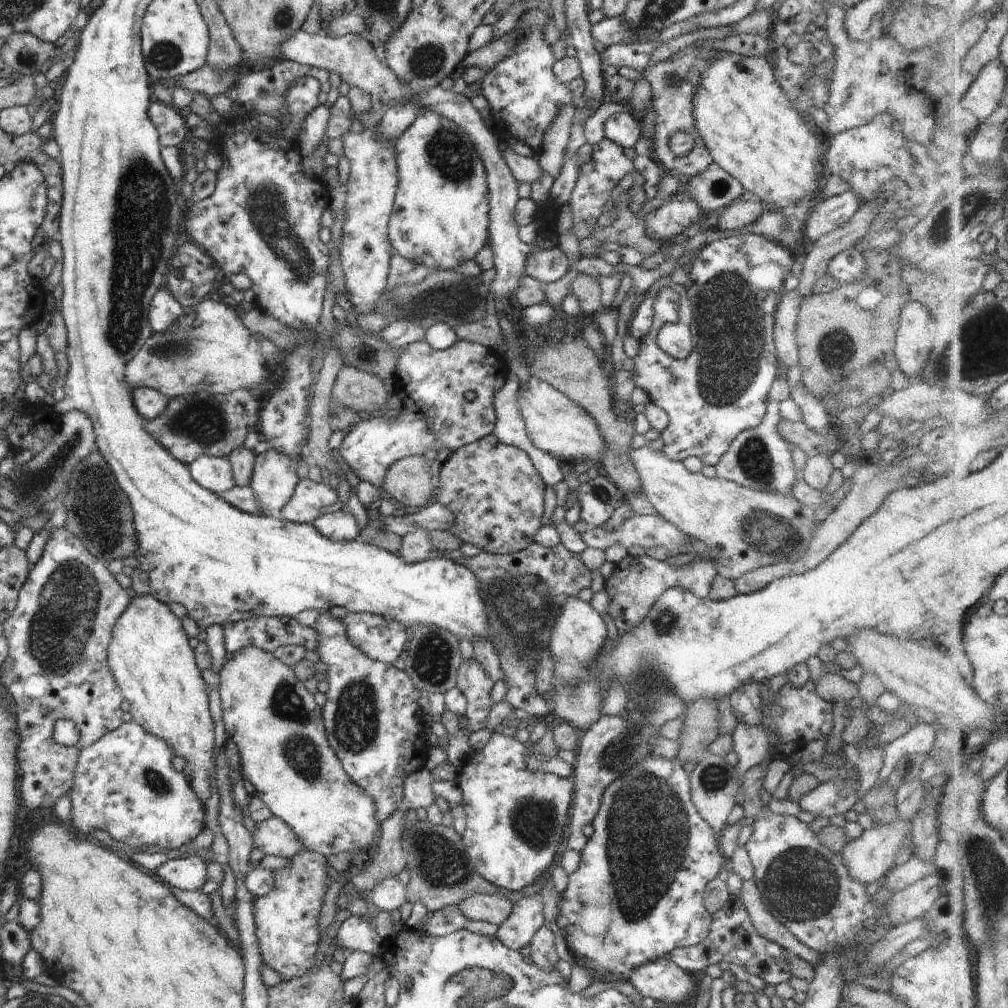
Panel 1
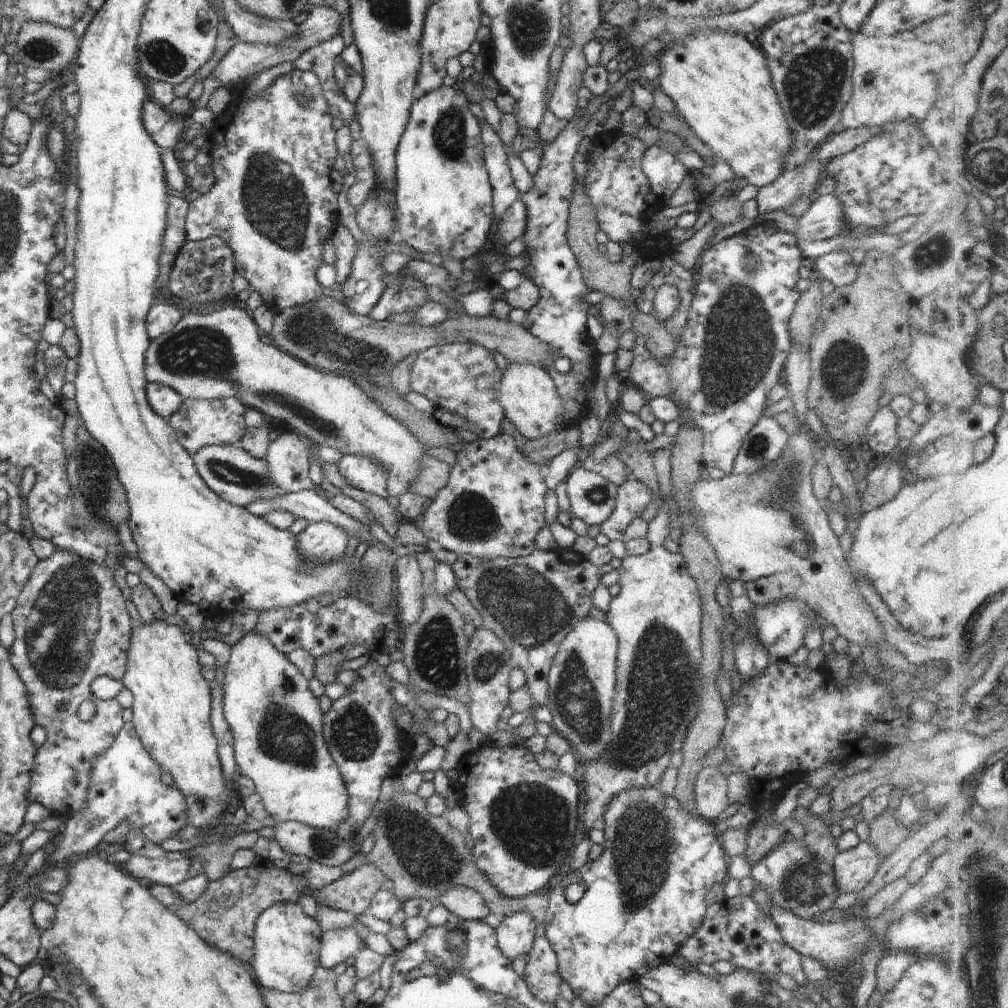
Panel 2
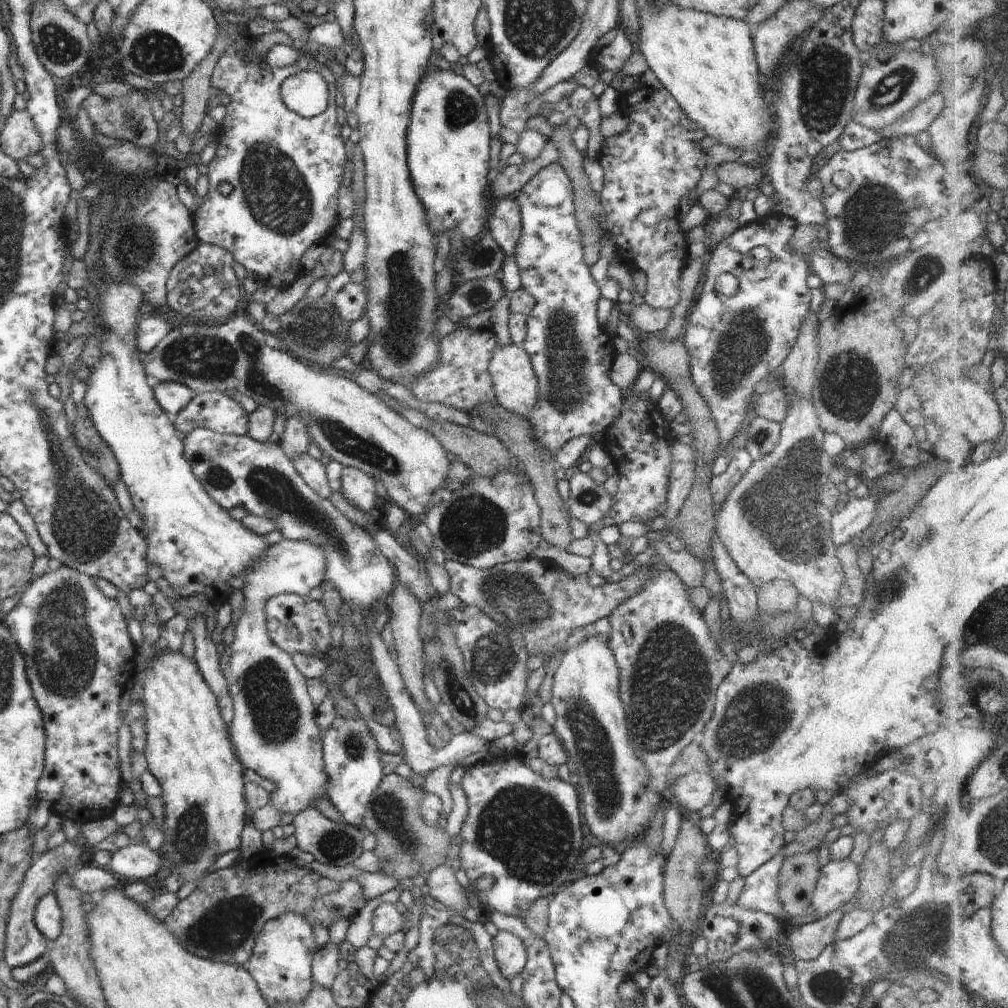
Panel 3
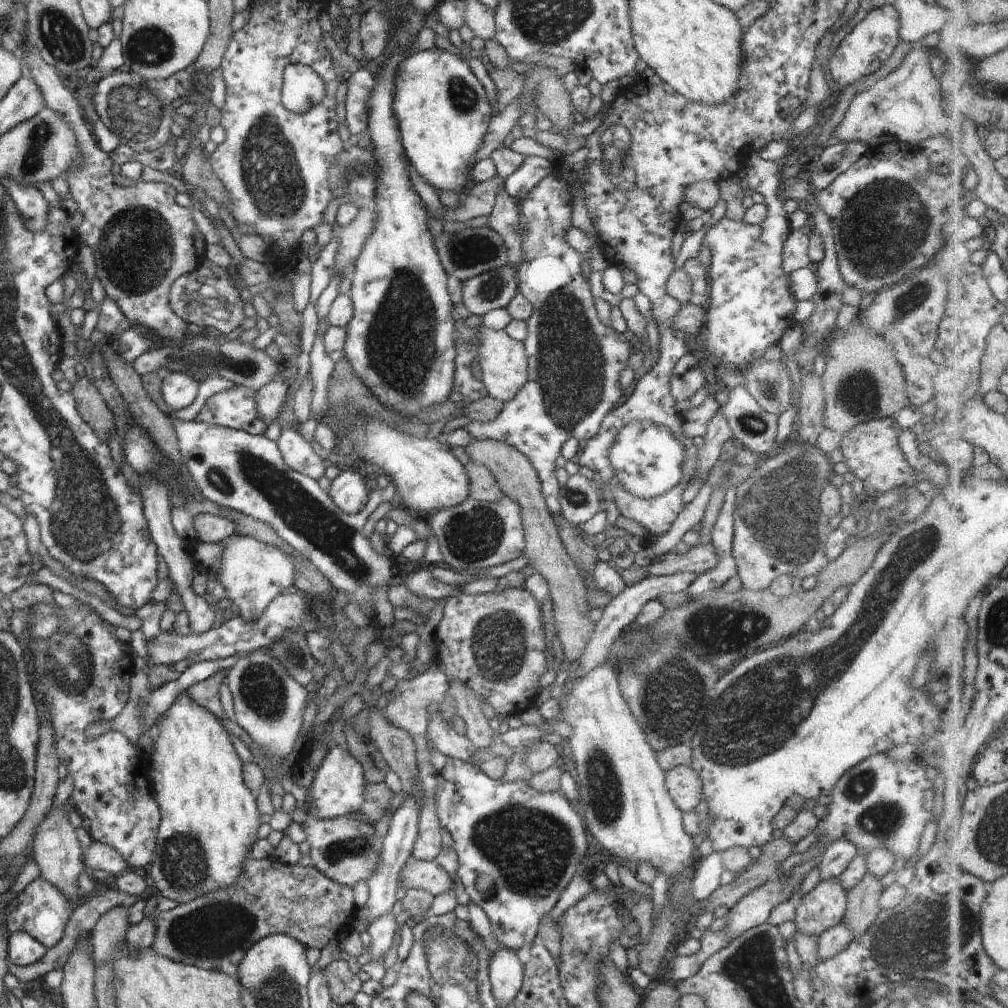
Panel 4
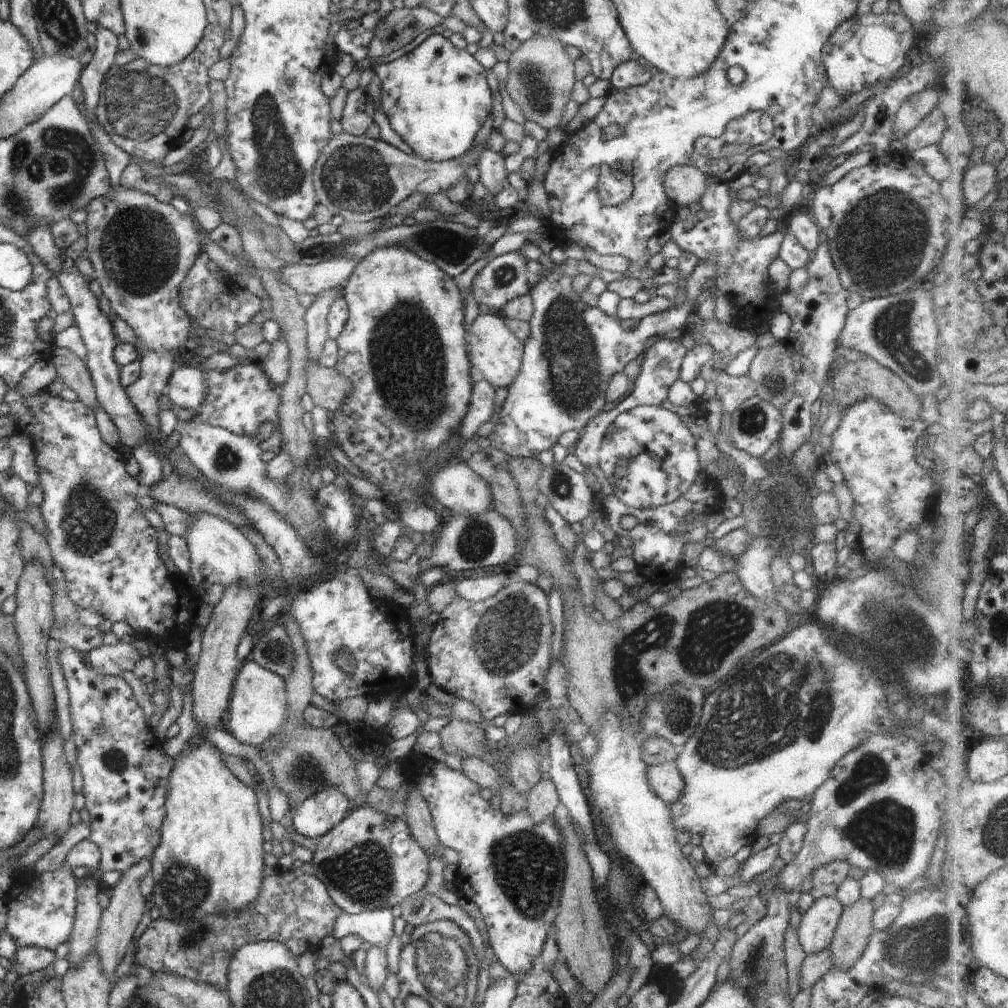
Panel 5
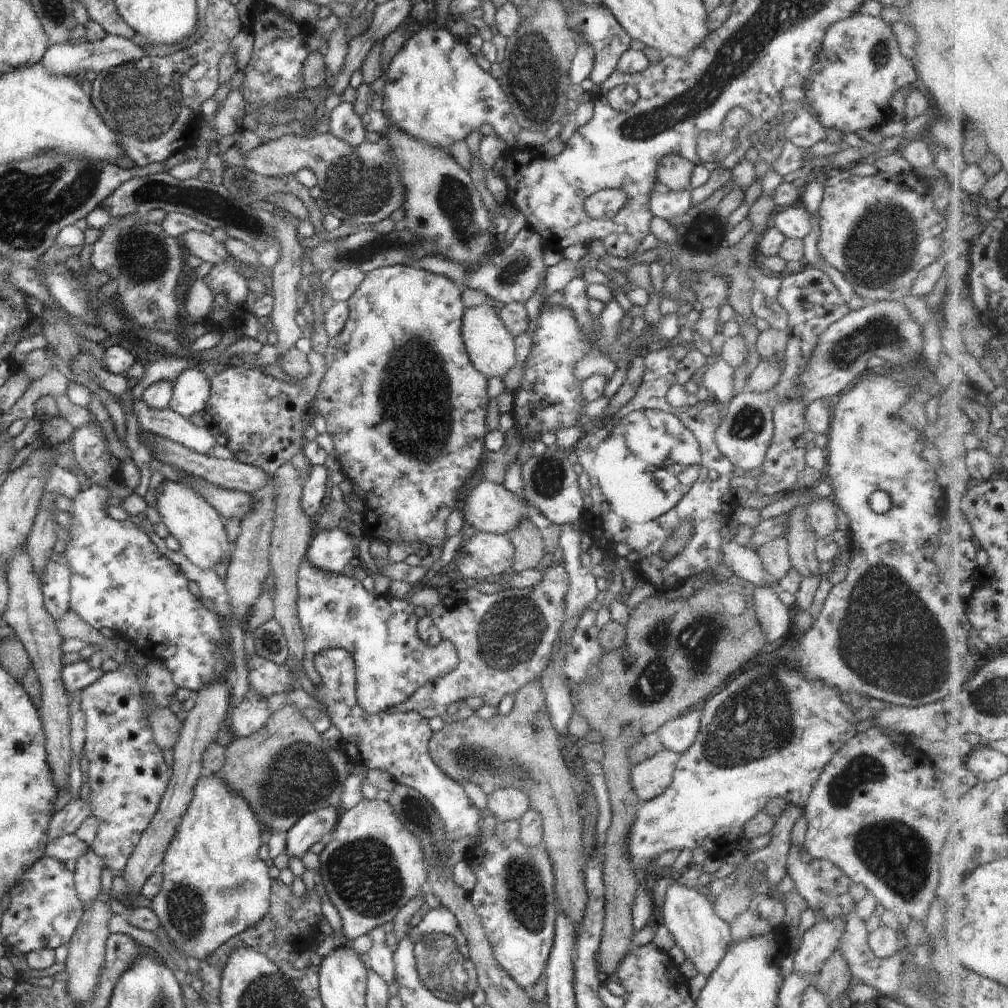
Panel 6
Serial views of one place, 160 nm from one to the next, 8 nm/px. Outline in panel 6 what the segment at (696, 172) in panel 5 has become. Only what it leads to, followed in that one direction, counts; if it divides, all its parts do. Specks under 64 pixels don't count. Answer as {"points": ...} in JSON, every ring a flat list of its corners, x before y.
{"points":[[677,154,665,156,656,167,657,180,675,191,690,190,695,164]]}

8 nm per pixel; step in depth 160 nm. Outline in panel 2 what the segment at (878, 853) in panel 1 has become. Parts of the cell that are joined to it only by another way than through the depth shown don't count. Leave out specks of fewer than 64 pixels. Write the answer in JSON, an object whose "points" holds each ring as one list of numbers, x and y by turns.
{"points":[[859,843,838,853,831,860,833,881,839,894,861,891,872,880,880,866,877,850,870,843]]}

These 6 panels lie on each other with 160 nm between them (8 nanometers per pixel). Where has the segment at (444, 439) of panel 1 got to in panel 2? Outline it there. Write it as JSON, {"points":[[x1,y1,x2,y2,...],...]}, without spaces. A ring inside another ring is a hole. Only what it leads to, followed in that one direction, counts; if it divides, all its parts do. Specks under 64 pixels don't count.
{"points":[[465,342,436,345,418,354,411,369,411,390,428,398,435,408,446,408,454,414,460,414,469,422,469,429,478,434,480,439,491,439,502,432,501,422,505,419,504,411,497,401,501,371,494,363,493,352,481,344],[344,455,336,465,350,486,385,499,389,496,385,470,371,458,364,455]]}

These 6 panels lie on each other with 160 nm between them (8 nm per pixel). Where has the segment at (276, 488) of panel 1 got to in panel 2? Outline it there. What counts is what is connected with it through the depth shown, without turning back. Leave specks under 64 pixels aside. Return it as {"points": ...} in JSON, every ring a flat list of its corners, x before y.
{"points":[[281,428,265,454,272,482,288,493,314,489,316,485,308,477,309,451,297,433]]}

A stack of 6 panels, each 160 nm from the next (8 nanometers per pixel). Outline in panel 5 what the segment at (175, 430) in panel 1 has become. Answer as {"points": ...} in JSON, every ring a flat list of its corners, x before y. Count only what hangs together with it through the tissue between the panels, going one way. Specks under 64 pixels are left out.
{"points":[[247,361,237,364,231,369,211,370,206,374,208,394,199,406,196,419,215,427,222,427,234,434,254,438,263,422,271,422,274,432,267,439,265,449,268,452,281,452,282,431,280,426,279,393,267,378,259,362]]}

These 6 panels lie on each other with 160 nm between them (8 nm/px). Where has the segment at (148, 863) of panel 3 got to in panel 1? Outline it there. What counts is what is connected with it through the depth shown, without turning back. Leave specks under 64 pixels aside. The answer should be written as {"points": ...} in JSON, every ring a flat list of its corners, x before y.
{"points":[[188,852,180,859,168,859,152,871,171,888,199,891,205,883,207,864,195,853]]}

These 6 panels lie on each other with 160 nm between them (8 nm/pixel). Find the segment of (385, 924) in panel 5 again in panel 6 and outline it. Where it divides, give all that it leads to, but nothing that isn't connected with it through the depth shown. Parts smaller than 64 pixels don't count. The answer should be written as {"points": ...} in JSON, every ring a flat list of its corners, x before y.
{"points":[[383,926,376,927,369,933,373,943,368,952,367,968,382,977,388,984,395,982,395,966,393,963,393,948,386,946]]}

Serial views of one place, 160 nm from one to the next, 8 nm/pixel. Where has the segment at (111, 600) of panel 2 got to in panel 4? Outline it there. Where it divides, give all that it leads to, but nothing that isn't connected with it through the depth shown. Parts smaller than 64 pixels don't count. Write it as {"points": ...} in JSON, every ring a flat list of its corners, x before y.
{"points":[[38,604,31,610,31,653,37,684,32,687,38,691,51,710,51,721,55,728,54,742,57,755,68,766,68,772,74,778,72,798,74,808,90,820,90,836,95,841,111,846,127,862,130,870,147,868,152,862,156,850,156,839,161,821,161,812,155,799,152,780,151,752,143,752,132,745,128,738,116,731,105,734,96,740,86,740,86,727,96,720,112,720,118,716,129,699,130,679,135,668,128,652,122,651,124,642,106,630,109,623,98,614,88,612,86,608,78,610,54,609,47,604]]}

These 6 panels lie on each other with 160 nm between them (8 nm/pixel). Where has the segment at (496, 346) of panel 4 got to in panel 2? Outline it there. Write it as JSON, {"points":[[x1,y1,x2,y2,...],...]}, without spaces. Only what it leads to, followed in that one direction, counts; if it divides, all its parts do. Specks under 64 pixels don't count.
{"points":[[511,362,508,364,506,369,501,371,497,401,503,408,505,419,513,422,519,438,537,439,546,436,548,433,561,428,563,423,563,414,565,413,563,402,552,377,540,365,527,362]]}

